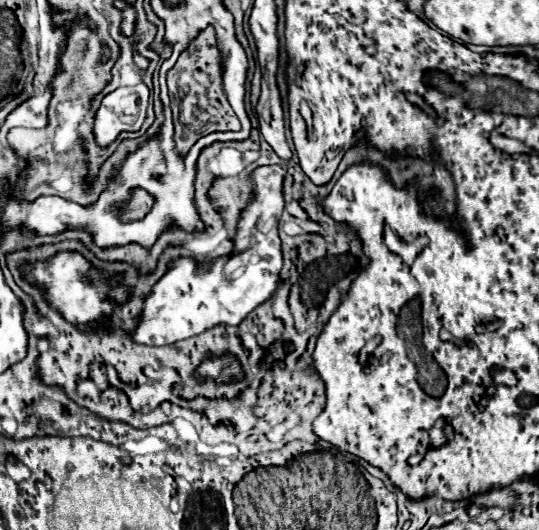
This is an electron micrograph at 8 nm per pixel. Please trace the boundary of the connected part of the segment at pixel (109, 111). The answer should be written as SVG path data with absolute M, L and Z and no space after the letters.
M144 83L136 87L120 87L118 91L106 95L98 109L94 127L98 145L106 147L122 131L138 131L146 115L148 97L150 91Z

